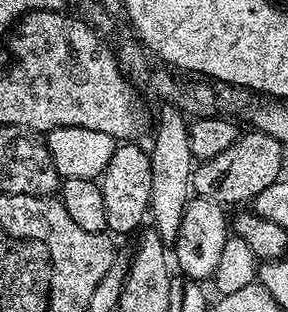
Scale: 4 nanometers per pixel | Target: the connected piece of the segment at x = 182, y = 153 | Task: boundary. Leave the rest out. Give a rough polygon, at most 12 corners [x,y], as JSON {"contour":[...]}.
{"contour":[[162,113],[154,135],[153,229],[178,238],[194,193],[187,118]]}

